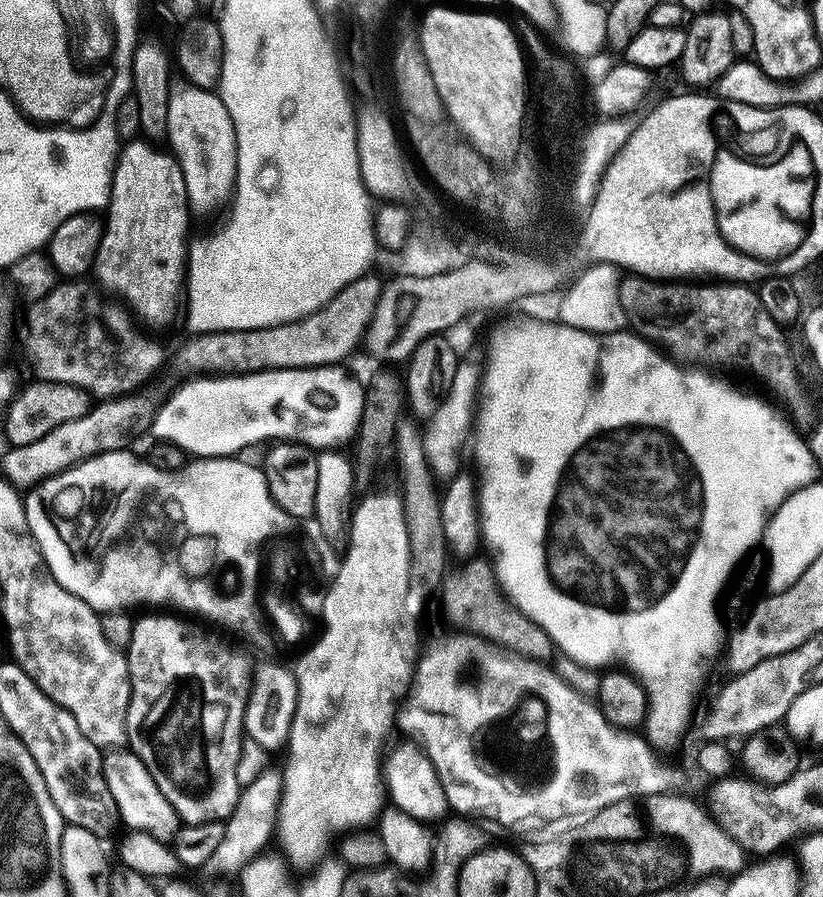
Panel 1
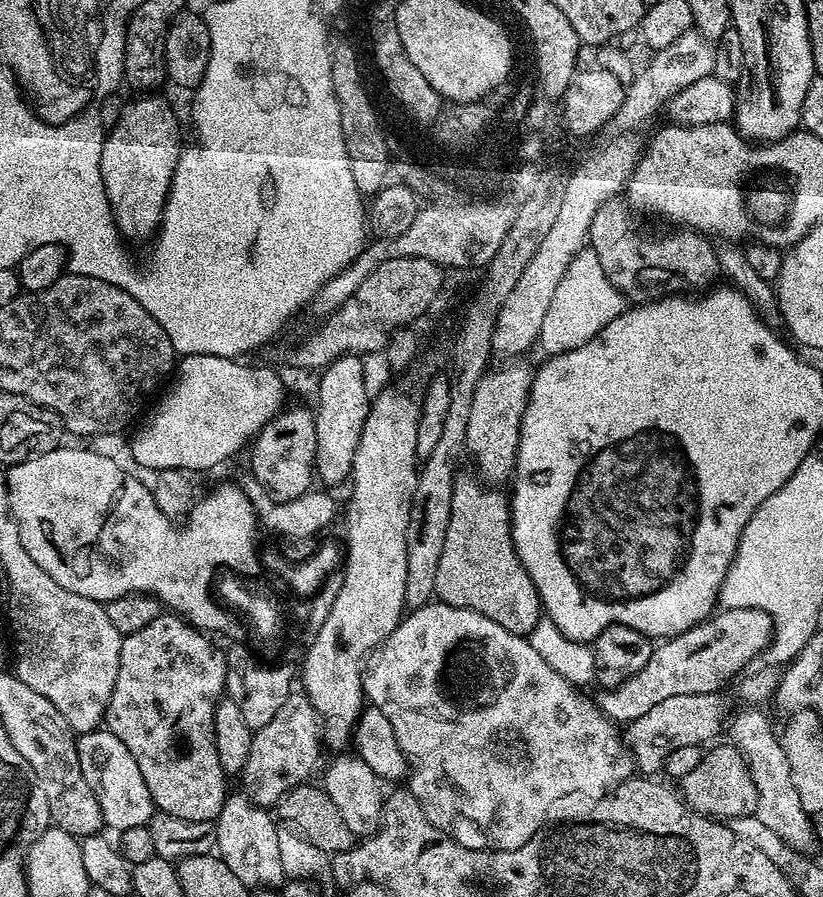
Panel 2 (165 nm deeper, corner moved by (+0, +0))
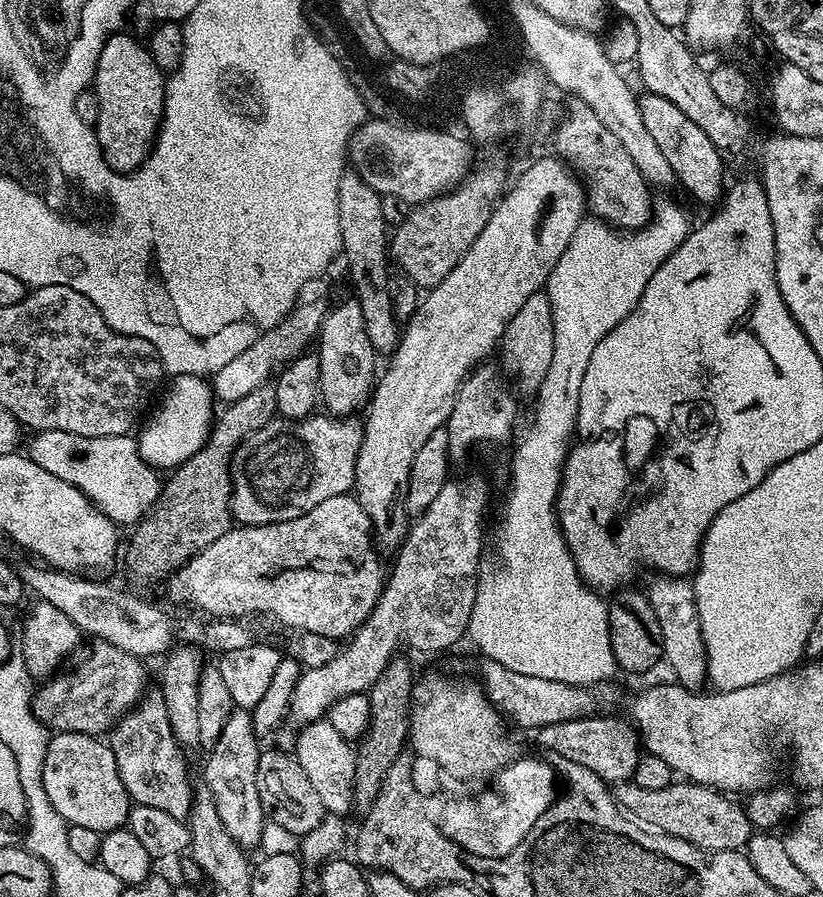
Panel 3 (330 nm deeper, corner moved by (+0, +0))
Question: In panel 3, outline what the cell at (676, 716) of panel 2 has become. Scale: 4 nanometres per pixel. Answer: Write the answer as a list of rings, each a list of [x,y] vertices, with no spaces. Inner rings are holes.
[[[597,714],[583,716],[580,720],[554,722],[535,733],[536,740],[552,756],[570,758],[586,770],[594,770],[598,778],[615,786],[631,781],[638,759],[638,733],[627,719],[606,720],[606,716]],[[637,748],[637,752],[636,752]]]

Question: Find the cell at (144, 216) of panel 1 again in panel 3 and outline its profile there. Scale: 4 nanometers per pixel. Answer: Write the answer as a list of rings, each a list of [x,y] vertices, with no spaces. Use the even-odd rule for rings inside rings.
[[[121,30],[118,32],[113,32],[111,36],[106,38],[106,42],[102,46],[102,50],[98,54],[98,62],[96,63],[96,79],[94,81],[94,91],[98,94],[98,122],[94,129],[98,142],[100,143],[100,154],[103,156],[104,161],[108,163],[109,166],[115,172],[134,172],[137,168],[143,164],[144,159],[151,152],[153,144],[156,142],[156,134],[160,130],[160,123],[164,121],[164,89],[166,87],[166,76],[163,71],[155,64],[155,60],[152,57],[149,49],[139,44],[132,36],[127,36],[127,31]]]

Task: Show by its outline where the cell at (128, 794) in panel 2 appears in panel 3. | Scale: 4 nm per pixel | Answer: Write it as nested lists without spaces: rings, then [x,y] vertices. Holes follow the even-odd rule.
[[[57,732],[49,735],[46,746],[46,762],[42,766],[42,786],[46,788],[46,798],[50,798],[50,806],[62,814],[69,826],[87,826],[90,830],[101,834],[114,828],[122,828],[128,822],[130,801],[126,786],[118,774],[118,764],[114,762],[111,743],[100,736],[91,736],[81,732]]]

